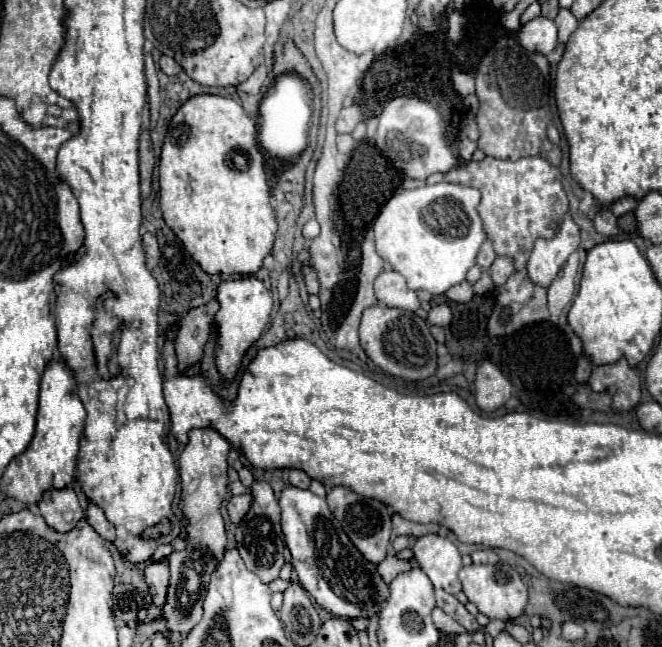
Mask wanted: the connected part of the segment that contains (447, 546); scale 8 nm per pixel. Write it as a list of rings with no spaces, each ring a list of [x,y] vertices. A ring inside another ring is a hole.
[[[424,535],[416,539],[412,551],[420,569],[430,577],[434,587],[440,587],[452,595],[460,593],[462,585],[458,571],[462,567],[462,557],[450,539],[440,535]]]

